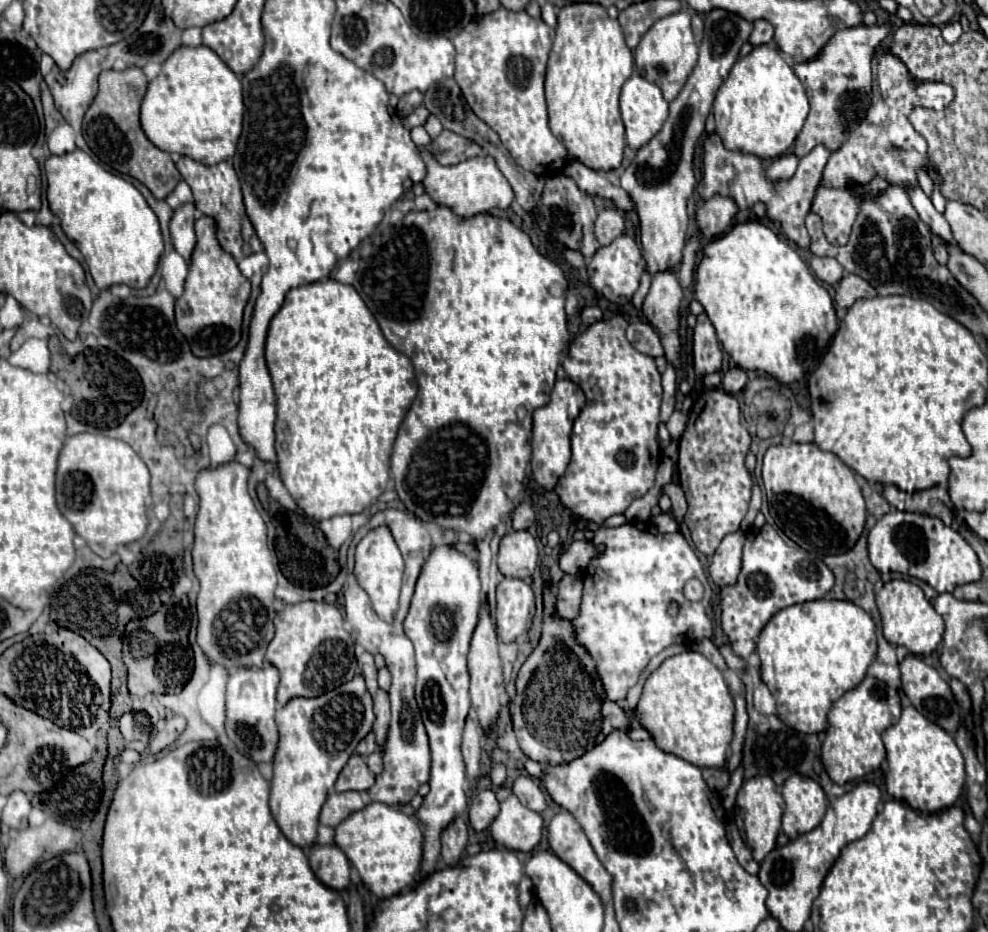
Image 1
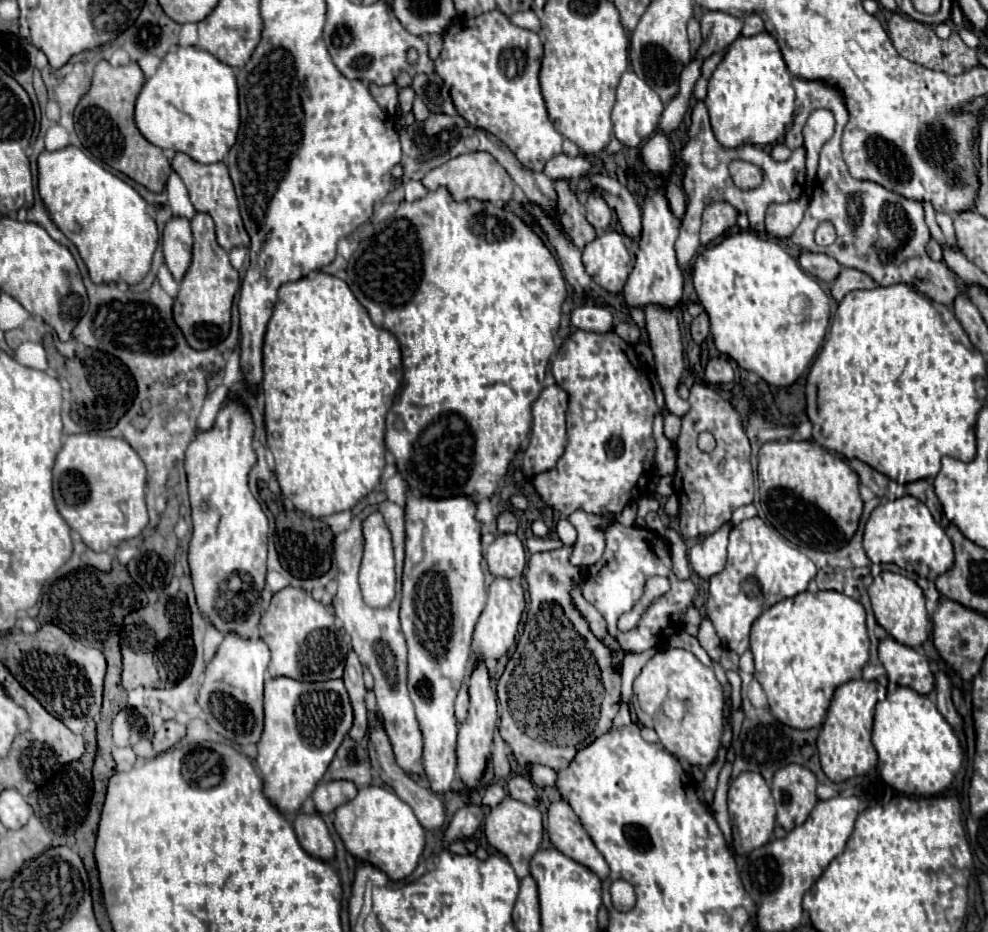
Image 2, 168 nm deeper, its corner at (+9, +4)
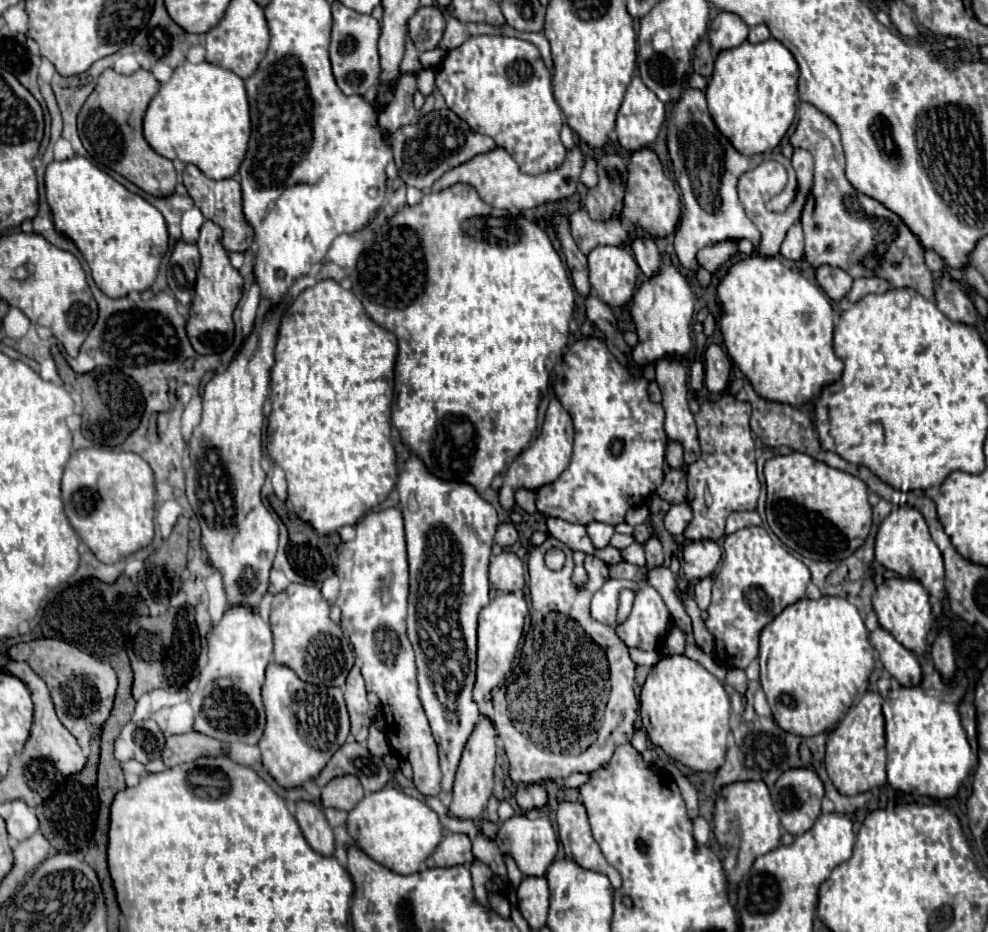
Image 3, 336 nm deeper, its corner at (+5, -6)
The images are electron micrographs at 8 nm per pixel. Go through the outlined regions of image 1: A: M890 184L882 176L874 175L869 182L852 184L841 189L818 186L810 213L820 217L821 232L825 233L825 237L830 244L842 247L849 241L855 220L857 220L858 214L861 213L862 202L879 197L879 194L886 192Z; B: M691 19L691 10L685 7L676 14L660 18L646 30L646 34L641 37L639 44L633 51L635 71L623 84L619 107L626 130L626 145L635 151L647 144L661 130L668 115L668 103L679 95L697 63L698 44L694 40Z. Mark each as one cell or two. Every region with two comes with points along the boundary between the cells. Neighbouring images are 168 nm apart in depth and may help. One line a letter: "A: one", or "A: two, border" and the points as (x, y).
A: one
B: two, border (635, 70), (646, 79), (652, 81), (668, 102)

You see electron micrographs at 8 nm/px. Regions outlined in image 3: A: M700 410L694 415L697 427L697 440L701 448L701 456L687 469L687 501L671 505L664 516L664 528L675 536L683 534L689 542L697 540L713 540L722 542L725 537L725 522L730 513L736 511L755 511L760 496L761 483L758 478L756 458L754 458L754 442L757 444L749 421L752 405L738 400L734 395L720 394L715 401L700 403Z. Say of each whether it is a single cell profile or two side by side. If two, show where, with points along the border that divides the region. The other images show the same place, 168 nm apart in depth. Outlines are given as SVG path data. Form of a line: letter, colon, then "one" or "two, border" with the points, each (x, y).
A: two, border (687, 501), (686, 503), (691, 509), (692, 517), (683, 529), (683, 533)

